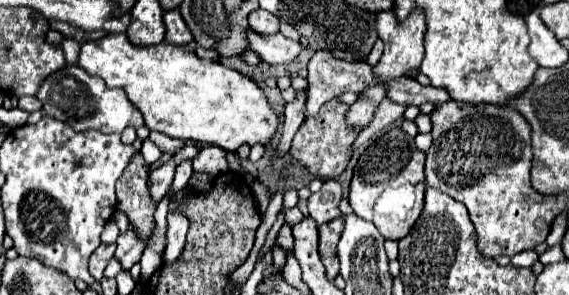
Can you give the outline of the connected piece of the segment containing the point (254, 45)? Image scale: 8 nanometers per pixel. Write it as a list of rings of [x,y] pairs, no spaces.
[[[248,26],[246,40],[248,40],[248,48],[254,50],[260,56],[260,60],[268,64],[286,64],[302,52],[300,42],[286,38],[282,32],[260,34]]]

